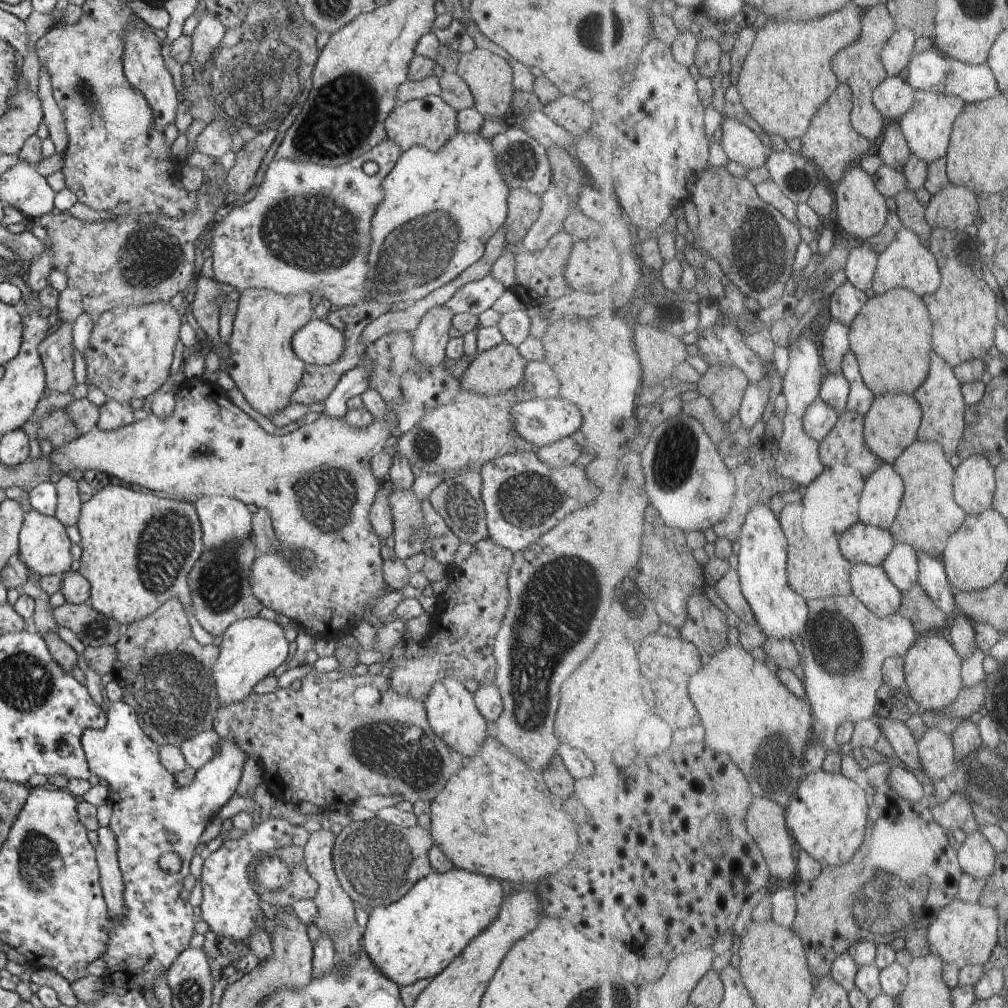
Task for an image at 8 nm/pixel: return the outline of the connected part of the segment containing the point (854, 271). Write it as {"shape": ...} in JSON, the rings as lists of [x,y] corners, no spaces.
{"shape":[[[861,240],[845,266],[848,280],[862,291],[874,289],[881,258],[882,254],[875,250],[870,240]]]}

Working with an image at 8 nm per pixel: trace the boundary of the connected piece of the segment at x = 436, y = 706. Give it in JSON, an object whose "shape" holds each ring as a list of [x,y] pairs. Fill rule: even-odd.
{"shape":[[[450,677],[437,681],[424,704],[429,726],[451,750],[463,758],[472,759],[478,755],[488,738],[486,720],[477,710],[473,694],[466,690],[461,680]]]}

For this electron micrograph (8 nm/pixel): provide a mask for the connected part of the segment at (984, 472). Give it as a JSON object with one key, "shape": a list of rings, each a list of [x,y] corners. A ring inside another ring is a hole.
{"shape":[[[983,455],[963,460],[957,468],[957,502],[969,515],[981,514],[995,509],[999,490],[997,468]]]}

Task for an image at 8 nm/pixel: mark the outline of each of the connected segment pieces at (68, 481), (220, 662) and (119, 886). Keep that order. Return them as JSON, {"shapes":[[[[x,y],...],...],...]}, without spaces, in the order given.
{"shapes":[[[[68,474],[55,484],[57,491],[57,510],[55,518],[64,526],[73,526],[79,522],[81,500],[78,484]]],[[[259,617],[244,618],[222,631],[221,637],[220,656],[213,665],[213,680],[220,705],[241,702],[252,693],[259,680],[272,675],[288,658],[289,643],[283,628],[274,621]]],[[[100,826],[97,832],[99,842],[95,848],[95,858],[99,867],[101,890],[110,918],[115,922],[125,911],[123,877],[117,860],[117,841],[108,826]]]]}

